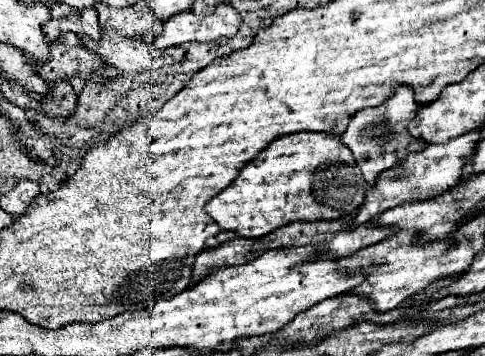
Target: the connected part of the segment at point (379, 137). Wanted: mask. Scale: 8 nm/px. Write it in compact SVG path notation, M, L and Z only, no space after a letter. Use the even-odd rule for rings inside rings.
M398 86L398 92L394 92L394 100L386 100L378 108L358 110L356 116L350 118L350 124L346 132L340 136L340 140L352 150L366 182L374 184L382 170L392 168L394 164L402 162L406 154L414 152L414 138L404 126L414 118L416 110L418 104L414 100L414 90L410 86Z

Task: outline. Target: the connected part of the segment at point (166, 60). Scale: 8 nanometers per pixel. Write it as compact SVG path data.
M108 28L108 32L102 32L100 40L92 40L88 36L82 36L82 44L98 54L108 66L122 68L124 72L142 72L142 70L156 70L166 64L178 62L184 56L184 50L180 46L176 48L156 48L154 44L144 44L136 42L136 38L130 36L120 36L122 40L118 42L118 32L114 28Z

